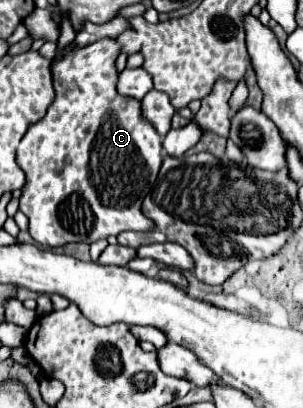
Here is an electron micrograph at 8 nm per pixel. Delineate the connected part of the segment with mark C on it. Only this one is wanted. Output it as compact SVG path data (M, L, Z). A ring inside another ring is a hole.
M99 39L87 47L77 47L75 41L65 45L61 49L61 53L53 59L51 63L51 75L53 75L53 89L55 89L55 99L47 111L47 115L43 117L43 123L35 123L35 127L31 127L31 131L27 131L27 135L21 139L19 149L17 149L17 163L23 167L25 175L27 175L27 187L23 187L23 195L21 195L21 211L29 217L29 233L31 237L41 243L41 245L49 245L49 247L59 247L71 241L81 241L81 243L95 243L99 239L107 239L111 235L119 235L123 231L151 231L153 223L141 213L141 203L145 199L145 195L151 191L151 187L157 181L161 163L163 163L163 143L161 137L157 135L157 131L153 127L149 127L147 123L143 123L141 119L141 103L137 99L127 99L123 95L117 93L117 67L115 67L115 59L121 53L121 45L117 43L117 39Z

